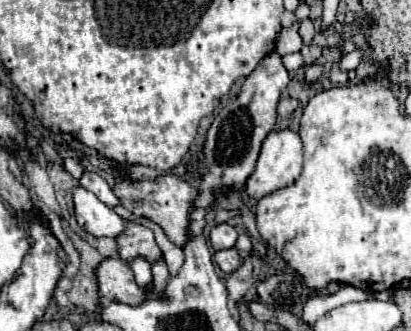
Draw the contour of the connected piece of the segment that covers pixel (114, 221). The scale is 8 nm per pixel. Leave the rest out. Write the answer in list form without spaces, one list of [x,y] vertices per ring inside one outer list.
[[[76,186],[72,190],[74,200],[74,216],[76,222],[96,238],[108,236],[116,238],[124,230],[122,218],[104,202],[100,202],[92,192],[88,192],[82,186]]]

